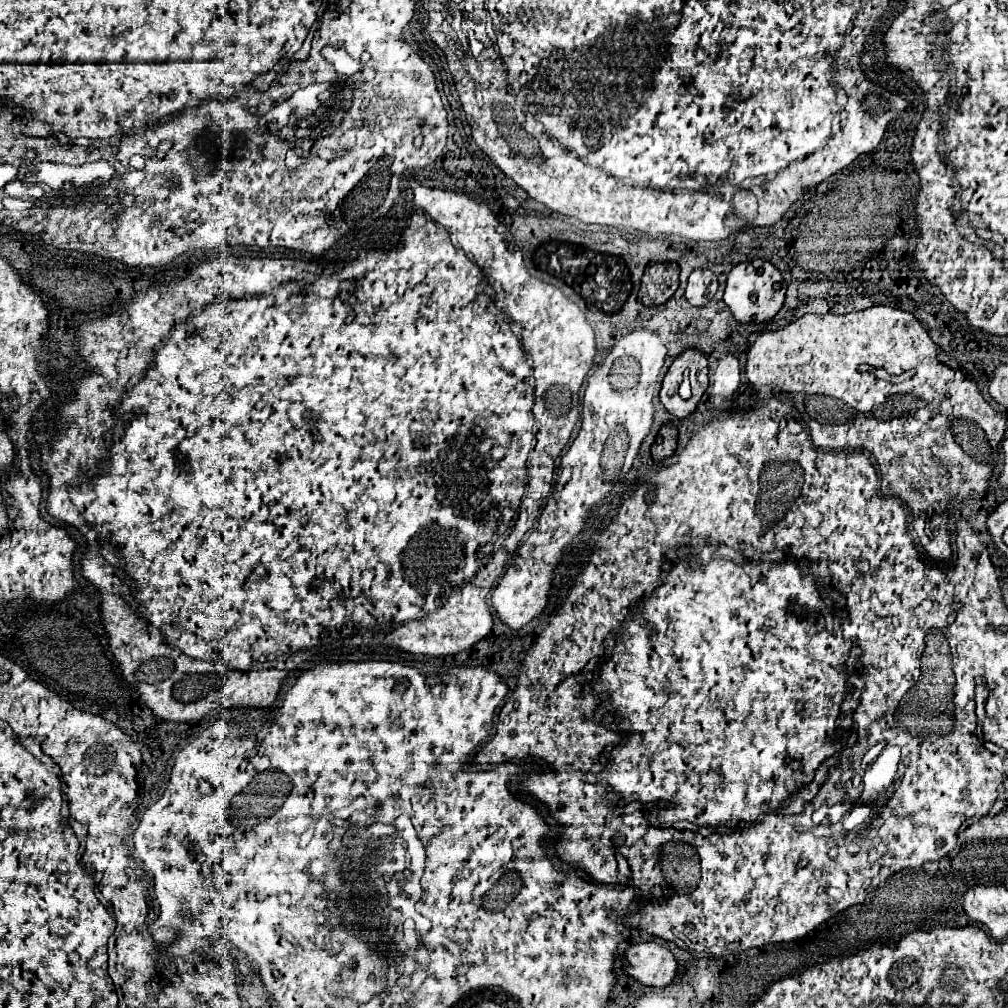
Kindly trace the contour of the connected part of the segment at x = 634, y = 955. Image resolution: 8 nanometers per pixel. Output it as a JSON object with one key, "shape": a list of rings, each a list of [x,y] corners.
{"shape":[[[658,942],[634,944],[624,952],[624,974],[644,986],[668,986],[676,976],[676,958]]]}

